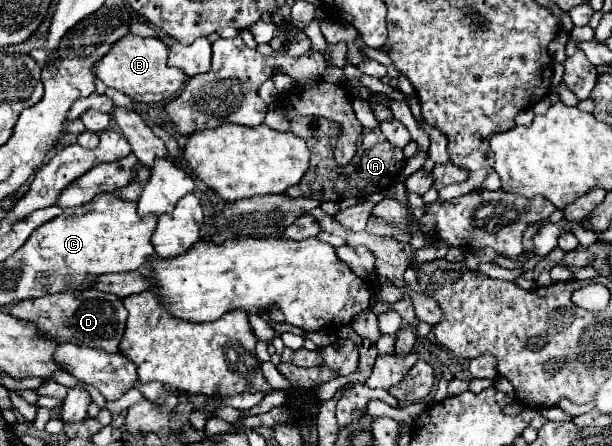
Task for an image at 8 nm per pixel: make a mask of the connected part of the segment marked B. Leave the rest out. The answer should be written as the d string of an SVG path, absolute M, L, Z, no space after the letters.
M125 35L119 39L111 51L93 67L93 73L107 85L125 95L129 95L137 103L159 103L173 97L185 83L187 75L179 69L167 67L167 45L155 37L137 37Z

